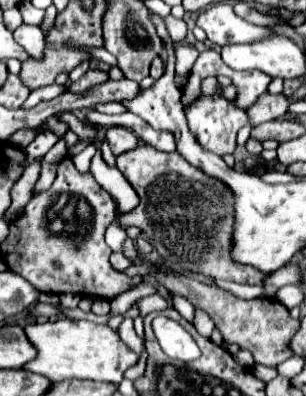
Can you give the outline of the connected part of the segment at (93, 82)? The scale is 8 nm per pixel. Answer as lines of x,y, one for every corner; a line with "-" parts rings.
88,70
78,82
72,82
72,84
70,84
70,92
74,92
74,94
86,92
86,90
90,90
92,86
98,86
98,84
102,84
102,82
106,82
106,80
108,80
108,74
106,74
106,72
102,72
102,70

